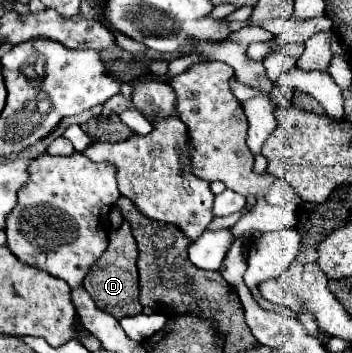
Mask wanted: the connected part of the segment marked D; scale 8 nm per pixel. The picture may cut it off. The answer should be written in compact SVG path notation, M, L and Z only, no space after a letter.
M122 221L118 229L110 229L108 247L100 259L96 259L94 267L90 267L84 277L84 289L90 293L94 303L108 311L112 317L122 319L126 315L142 313L142 305L138 301L138 269L136 269L136 241L130 231L130 223Z

